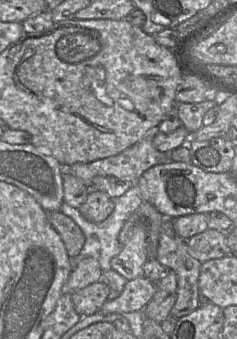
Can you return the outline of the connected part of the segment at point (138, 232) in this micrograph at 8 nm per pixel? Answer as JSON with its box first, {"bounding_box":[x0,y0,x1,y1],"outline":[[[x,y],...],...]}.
{"bounding_box":[111,201,164,280],"outline":[[[145,201],[136,211],[138,215],[144,214],[142,223],[132,227],[130,239],[111,260],[112,270],[127,280],[144,277],[143,265],[147,260],[155,259],[164,218],[161,212]]]}

